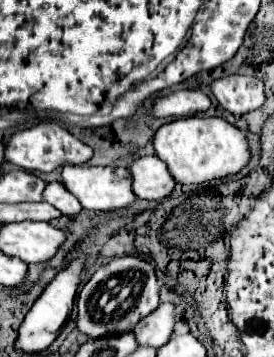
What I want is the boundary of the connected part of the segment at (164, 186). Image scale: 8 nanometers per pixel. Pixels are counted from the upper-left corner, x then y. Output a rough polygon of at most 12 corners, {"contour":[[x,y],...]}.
{"contour":[[157,156],[129,164],[133,192],[163,200],[175,182]]}

